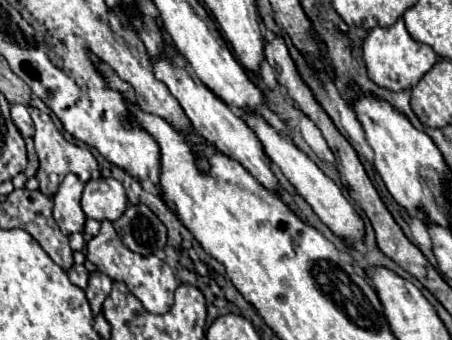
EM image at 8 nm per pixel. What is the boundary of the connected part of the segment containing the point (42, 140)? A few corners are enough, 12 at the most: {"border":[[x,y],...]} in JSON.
{"border":[[30,107],[36,179],[54,197],[68,173],[86,183],[98,163],[68,143],[48,113]]}

